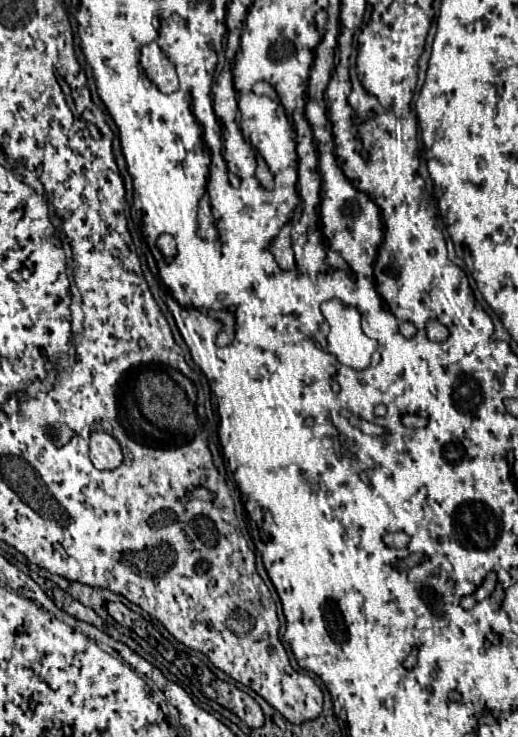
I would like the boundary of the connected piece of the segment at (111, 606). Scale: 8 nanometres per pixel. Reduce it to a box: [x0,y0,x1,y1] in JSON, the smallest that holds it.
[108,601,134,627]

